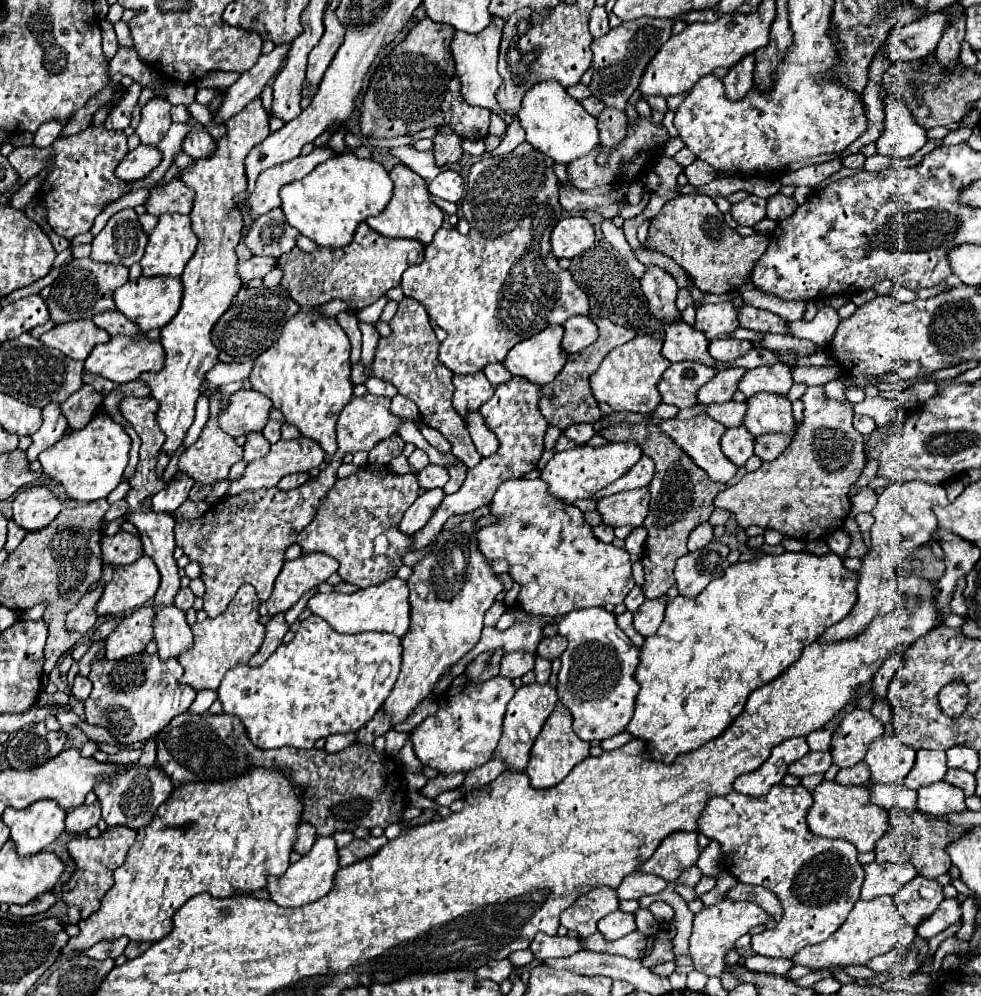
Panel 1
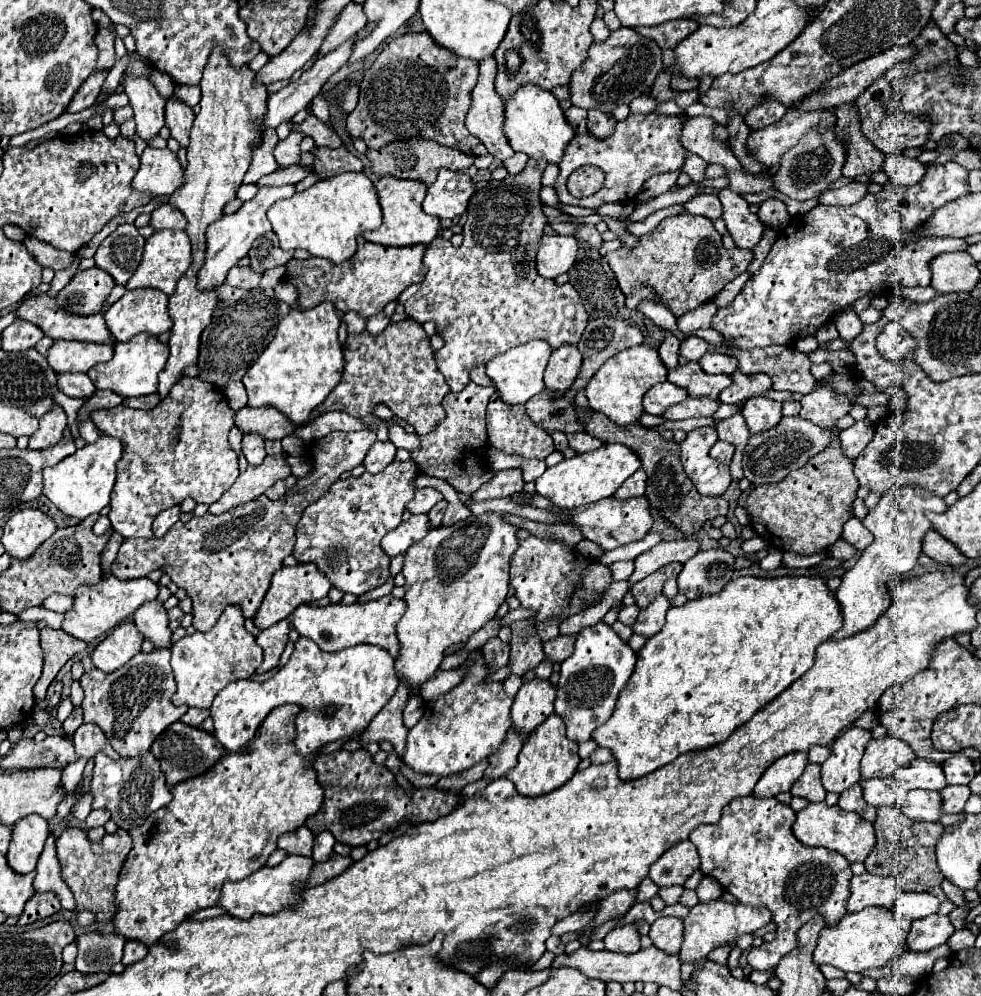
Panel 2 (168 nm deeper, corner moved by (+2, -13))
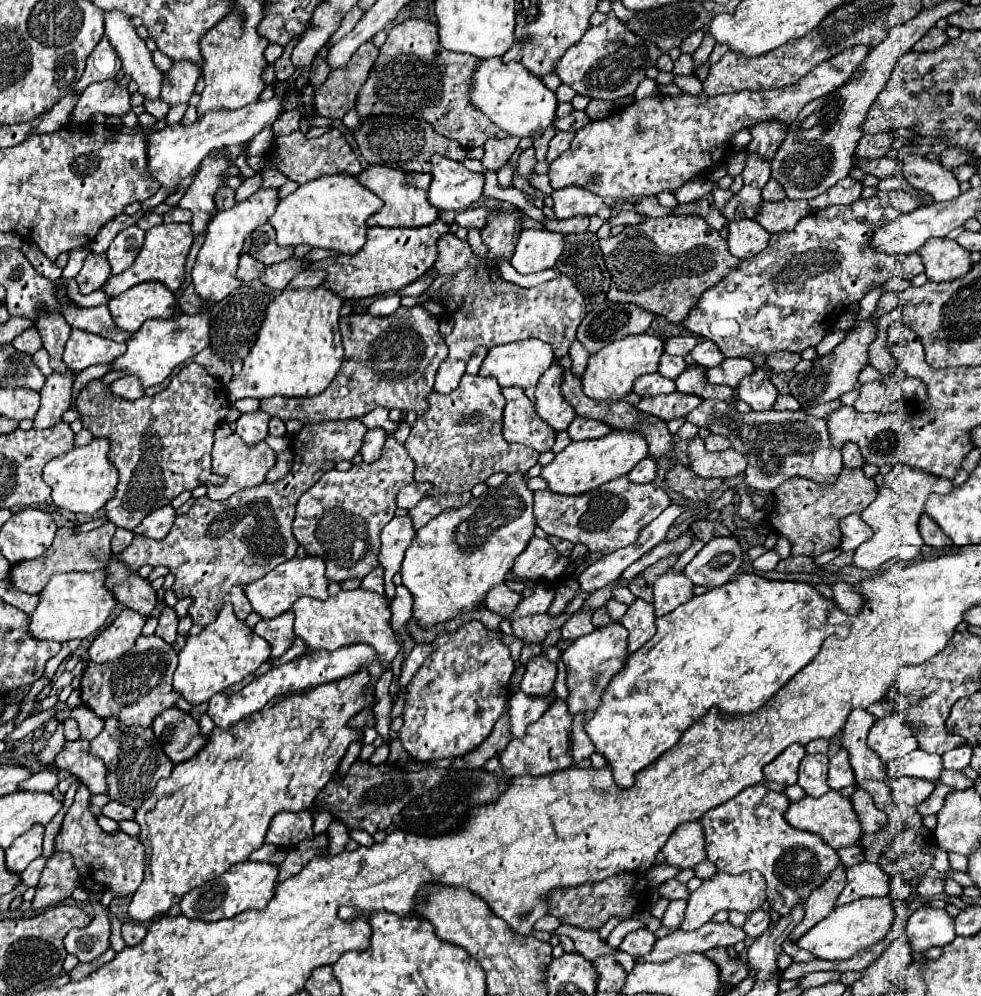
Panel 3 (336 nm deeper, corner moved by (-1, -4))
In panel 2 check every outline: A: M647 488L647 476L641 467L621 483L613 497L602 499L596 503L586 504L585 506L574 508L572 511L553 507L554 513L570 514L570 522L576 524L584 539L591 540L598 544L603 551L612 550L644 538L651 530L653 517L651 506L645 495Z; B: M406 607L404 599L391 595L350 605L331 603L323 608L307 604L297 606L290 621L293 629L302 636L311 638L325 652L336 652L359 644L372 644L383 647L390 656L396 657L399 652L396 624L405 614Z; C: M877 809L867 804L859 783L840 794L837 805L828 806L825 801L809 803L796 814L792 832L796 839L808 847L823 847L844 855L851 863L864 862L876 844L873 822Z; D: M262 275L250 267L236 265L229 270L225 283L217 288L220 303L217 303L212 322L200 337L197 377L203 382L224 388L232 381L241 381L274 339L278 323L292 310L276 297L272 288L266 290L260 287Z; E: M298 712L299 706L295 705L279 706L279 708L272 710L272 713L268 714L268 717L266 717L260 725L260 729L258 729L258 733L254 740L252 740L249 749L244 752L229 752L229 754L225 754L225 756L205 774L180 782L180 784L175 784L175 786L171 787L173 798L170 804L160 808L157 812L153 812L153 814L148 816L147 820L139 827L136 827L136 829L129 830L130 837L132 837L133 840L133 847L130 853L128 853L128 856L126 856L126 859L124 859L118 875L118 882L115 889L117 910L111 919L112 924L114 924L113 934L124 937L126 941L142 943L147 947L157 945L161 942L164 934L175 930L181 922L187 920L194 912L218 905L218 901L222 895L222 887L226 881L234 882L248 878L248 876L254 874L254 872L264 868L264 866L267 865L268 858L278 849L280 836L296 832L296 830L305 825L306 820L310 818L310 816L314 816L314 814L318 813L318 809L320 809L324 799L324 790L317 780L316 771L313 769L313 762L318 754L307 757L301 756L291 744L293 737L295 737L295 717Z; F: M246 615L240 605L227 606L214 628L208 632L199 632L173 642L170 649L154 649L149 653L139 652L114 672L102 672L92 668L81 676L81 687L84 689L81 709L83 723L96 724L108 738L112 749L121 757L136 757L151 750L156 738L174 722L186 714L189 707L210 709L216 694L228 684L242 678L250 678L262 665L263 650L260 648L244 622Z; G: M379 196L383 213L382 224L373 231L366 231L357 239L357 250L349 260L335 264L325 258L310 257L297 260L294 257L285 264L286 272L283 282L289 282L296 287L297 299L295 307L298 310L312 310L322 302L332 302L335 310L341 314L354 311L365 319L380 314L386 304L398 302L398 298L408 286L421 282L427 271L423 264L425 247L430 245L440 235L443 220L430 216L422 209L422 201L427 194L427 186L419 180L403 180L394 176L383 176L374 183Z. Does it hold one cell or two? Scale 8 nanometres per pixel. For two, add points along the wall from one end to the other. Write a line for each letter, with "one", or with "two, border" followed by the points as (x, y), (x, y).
A: two, border (644, 495), (627, 497), (625, 499), (613, 497)
B: one
C: two, border (836, 805), (848, 811), (855, 811), (872, 823)
D: two, border (224, 283), (242, 289), (259, 287)
E: one
F: two, border (170, 649), (170, 667), (176, 685), (171, 700), (176, 705), (185, 704), (188, 707)
G: two, border (361, 236), (382, 245), (403, 246), (419, 243), (424, 247)

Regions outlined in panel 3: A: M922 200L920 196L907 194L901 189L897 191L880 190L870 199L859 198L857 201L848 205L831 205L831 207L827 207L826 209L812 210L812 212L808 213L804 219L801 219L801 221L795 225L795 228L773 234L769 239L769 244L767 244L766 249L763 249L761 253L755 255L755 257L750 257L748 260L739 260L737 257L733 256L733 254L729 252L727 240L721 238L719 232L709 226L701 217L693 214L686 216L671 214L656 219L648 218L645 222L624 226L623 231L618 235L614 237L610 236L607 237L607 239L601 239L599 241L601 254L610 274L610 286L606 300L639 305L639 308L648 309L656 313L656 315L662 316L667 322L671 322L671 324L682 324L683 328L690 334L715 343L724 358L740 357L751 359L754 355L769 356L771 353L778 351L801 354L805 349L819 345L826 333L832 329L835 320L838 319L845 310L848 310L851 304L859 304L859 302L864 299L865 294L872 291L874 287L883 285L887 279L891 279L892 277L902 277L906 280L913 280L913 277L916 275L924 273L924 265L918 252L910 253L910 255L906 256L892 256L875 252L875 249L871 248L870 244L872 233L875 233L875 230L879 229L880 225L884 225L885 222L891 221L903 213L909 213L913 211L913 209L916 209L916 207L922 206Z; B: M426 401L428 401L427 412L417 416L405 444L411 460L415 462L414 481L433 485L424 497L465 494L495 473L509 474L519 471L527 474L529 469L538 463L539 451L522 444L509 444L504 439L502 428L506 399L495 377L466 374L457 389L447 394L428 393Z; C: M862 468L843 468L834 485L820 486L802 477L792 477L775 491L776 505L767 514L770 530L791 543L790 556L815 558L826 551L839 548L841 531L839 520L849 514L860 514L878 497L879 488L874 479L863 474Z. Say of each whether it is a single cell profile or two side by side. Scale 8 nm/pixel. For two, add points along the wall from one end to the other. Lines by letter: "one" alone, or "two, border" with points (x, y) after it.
A: two, border (740, 260), (735, 268), (716, 284), (710, 286), (698, 298), (682, 323)
B: one
C: one

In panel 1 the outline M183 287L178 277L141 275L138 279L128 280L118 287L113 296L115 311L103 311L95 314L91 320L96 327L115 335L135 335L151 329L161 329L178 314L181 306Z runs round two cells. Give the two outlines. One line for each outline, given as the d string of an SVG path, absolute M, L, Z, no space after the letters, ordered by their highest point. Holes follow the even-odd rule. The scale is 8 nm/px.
M141 275L138 279L128 280L118 287L113 296L116 310L135 323L140 331L146 333L151 329L161 329L178 314L181 306L183 287L178 277Z
M103 311L95 314L91 320L96 327L107 331L111 337L115 335L135 335L141 333L140 328L127 319L120 311Z

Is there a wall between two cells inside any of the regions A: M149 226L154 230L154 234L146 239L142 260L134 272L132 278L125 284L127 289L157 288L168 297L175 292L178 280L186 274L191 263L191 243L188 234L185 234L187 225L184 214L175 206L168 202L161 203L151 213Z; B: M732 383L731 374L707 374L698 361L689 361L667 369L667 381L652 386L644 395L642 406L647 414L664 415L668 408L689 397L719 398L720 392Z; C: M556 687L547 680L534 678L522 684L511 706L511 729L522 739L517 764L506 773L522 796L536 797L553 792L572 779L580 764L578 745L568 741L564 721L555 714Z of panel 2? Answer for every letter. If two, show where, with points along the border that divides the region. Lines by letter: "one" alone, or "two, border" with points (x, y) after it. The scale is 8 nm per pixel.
A: two, border (184, 230), (180, 228), (165, 228), (154, 231)
B: two, border (667, 381), (669, 380), (684, 388), (689, 396)
C: two, border (554, 713), (542, 721), (529, 734), (524, 743)

